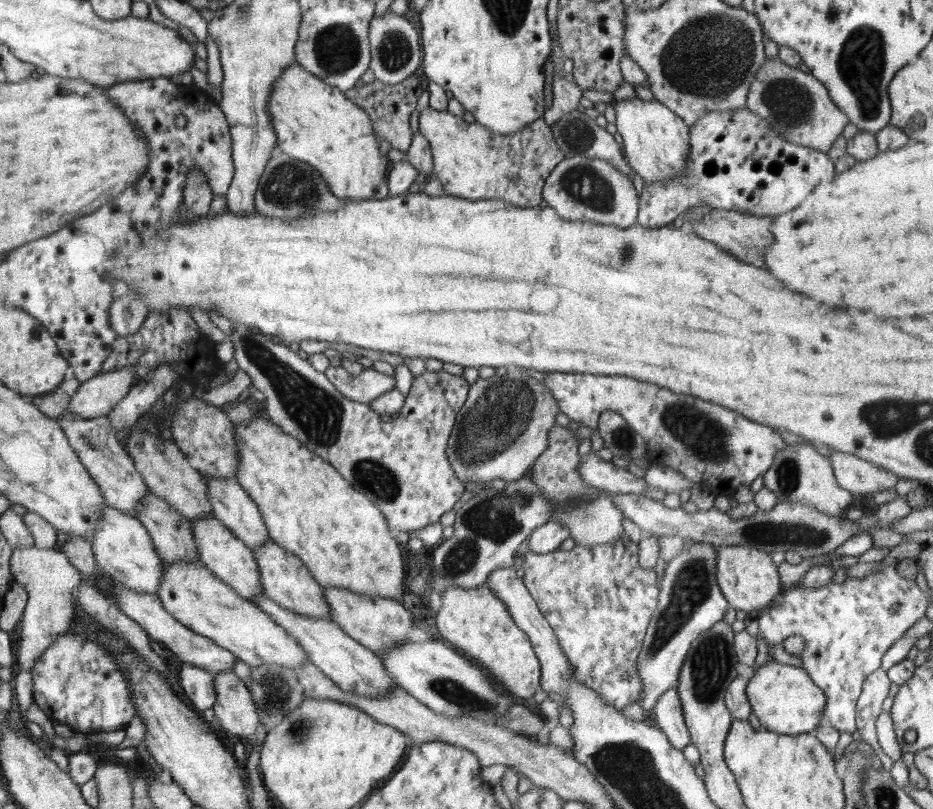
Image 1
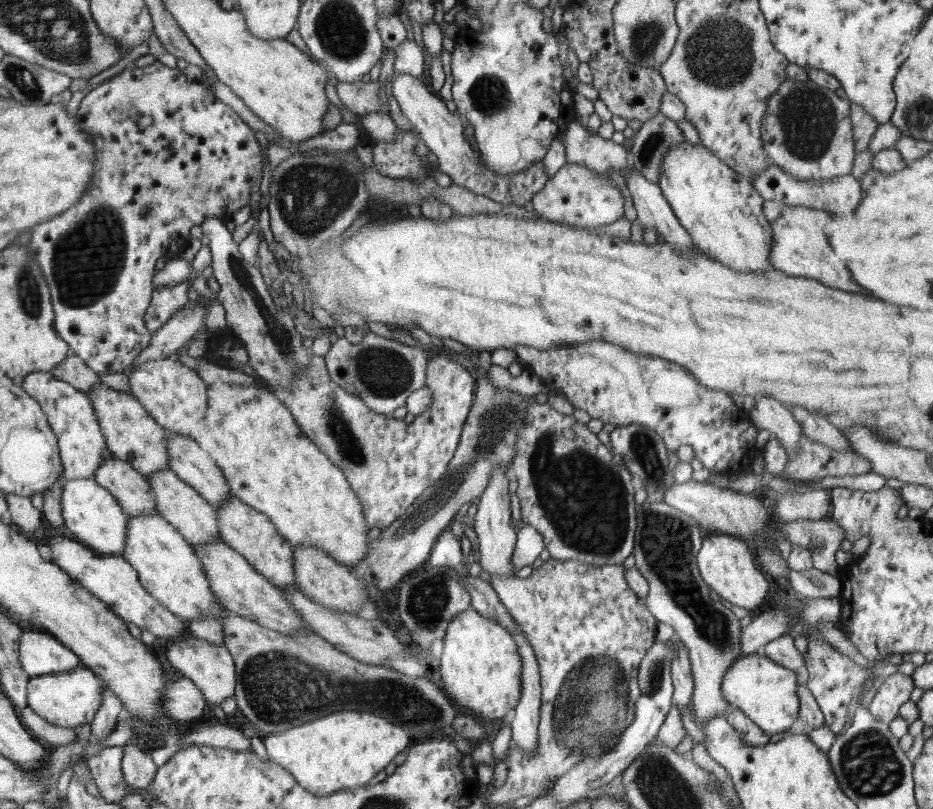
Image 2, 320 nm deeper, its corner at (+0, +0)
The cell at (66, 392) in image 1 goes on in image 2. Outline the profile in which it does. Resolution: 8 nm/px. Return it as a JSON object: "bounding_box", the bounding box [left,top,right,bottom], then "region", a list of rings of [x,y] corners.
{"bounding_box":[52,354,102,393],"region":[[[71,354],[60,366],[53,368],[52,373],[58,380],[66,381],[85,393],[94,385],[102,383],[97,372],[76,354]]]}

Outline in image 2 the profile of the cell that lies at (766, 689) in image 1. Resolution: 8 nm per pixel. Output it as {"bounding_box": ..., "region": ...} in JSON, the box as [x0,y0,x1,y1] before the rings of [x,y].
{"bounding_box":[721,653,800,736],"region":[[[761,653],[742,655],[726,671],[721,691],[731,708],[739,709],[767,735],[774,736],[788,731],[799,718],[797,688],[800,676],[798,672],[784,668]]]}

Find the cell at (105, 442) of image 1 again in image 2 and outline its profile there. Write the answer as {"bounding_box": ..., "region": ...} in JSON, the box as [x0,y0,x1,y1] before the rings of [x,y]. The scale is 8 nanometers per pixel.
{"bounding_box":[19,371,108,480],"region":[[[52,371],[33,372],[22,378],[19,383],[31,397],[34,397],[34,400],[39,401],[57,435],[61,460],[65,467],[64,476],[67,480],[92,479],[104,463],[108,445],[94,404],[87,393],[74,388],[74,385],[66,381],[58,380]]]}

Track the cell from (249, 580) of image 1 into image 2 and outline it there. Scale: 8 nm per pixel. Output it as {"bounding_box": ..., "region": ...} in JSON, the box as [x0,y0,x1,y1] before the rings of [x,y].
{"bounding_box":[146,469,222,548],"region":[[[162,469],[146,476],[156,495],[158,513],[181,532],[182,537],[194,548],[222,542],[221,524],[217,510],[193,485],[186,484],[172,469]]]}

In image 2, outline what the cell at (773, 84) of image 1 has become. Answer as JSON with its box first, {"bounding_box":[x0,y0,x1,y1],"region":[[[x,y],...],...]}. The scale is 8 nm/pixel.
{"bounding_box":[761,78,857,180],"region":[[[787,78],[778,87],[778,92],[768,99],[761,120],[761,139],[769,161],[798,180],[828,180],[850,175],[857,150],[851,123],[851,103],[836,95],[835,91],[821,88],[809,78],[806,81]]]}

